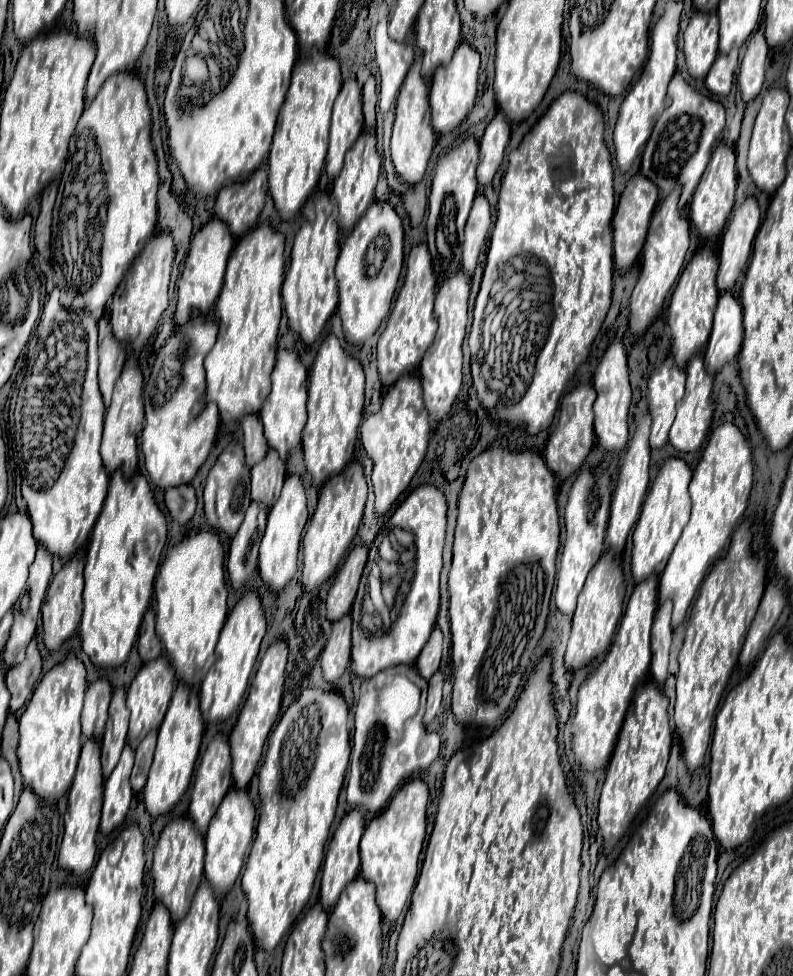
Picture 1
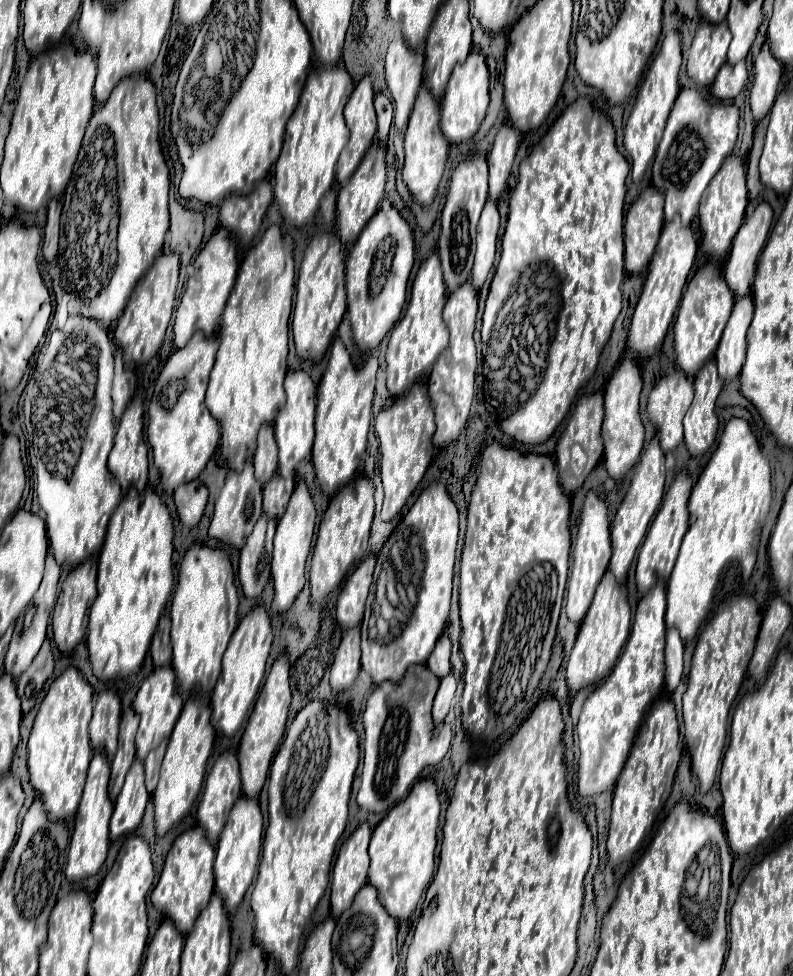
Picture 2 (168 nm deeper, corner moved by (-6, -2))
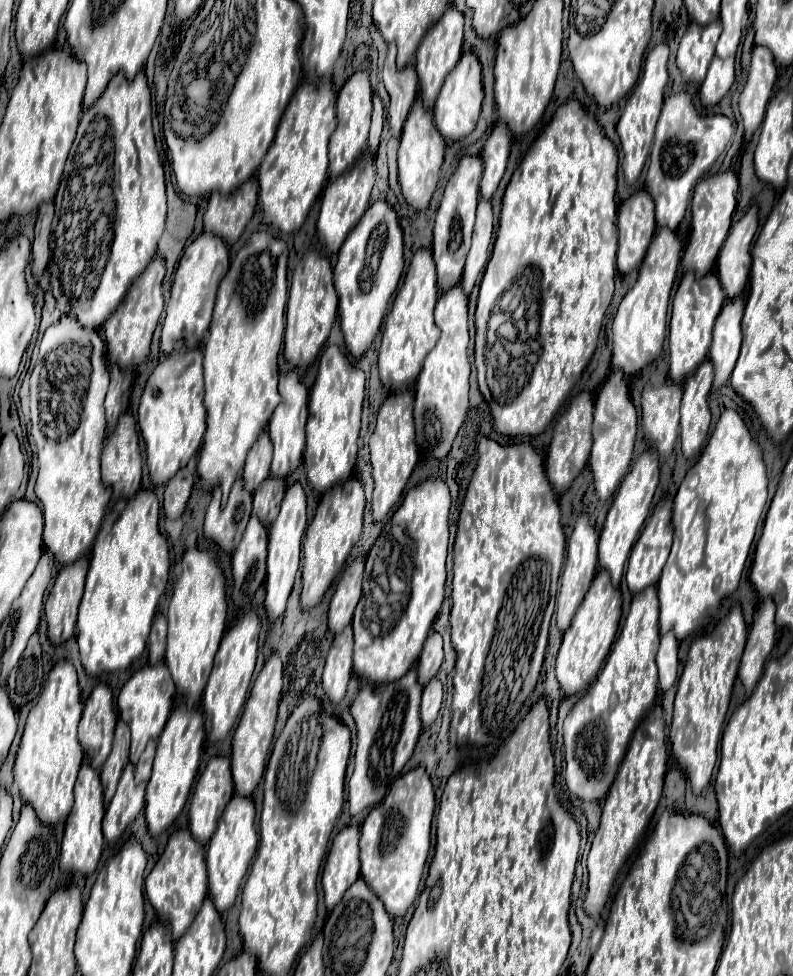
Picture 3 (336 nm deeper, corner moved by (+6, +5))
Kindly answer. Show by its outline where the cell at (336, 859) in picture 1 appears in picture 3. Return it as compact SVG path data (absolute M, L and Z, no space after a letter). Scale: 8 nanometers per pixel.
M343 827L329 849L325 867L323 867L323 893L325 907L331 911L343 897L343 893L359 877L359 827Z

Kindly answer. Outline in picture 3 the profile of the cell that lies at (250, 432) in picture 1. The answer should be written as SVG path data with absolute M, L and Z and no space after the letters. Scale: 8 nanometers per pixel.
M263 431L263 433L259 435L259 439L255 441L255 445L251 447L251 451L247 453L245 471L243 471L245 487L247 487L251 493L269 477L271 455L273 455L273 445L271 445L271 439L269 439L267 431Z

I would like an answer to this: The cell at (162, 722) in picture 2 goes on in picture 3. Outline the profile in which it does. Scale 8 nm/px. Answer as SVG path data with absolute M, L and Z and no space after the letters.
M165 663L157 665L147 665L139 669L137 673L131 675L131 679L123 685L117 705L119 705L119 715L123 721L129 723L131 727L131 755L129 761L135 765L139 761L139 755L143 753L145 745L149 739L157 739L165 727L165 721L171 713L173 707L173 697L175 697L175 685L171 681L171 675L167 671Z

